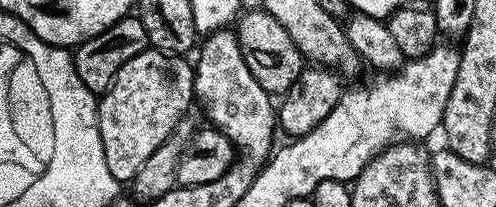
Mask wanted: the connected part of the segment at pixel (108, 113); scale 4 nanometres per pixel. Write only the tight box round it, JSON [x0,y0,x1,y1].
[98,50,195,182]

